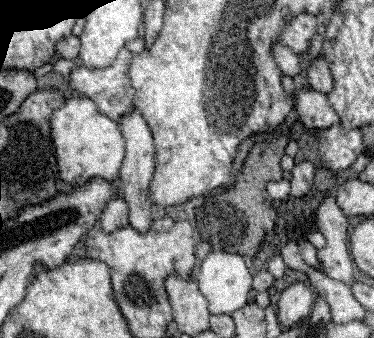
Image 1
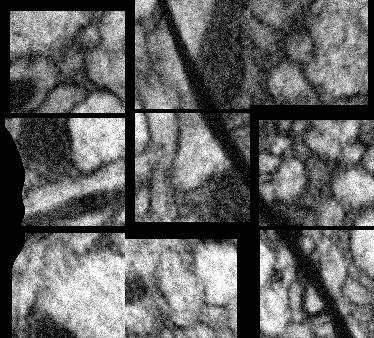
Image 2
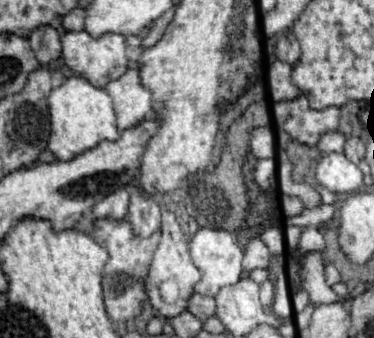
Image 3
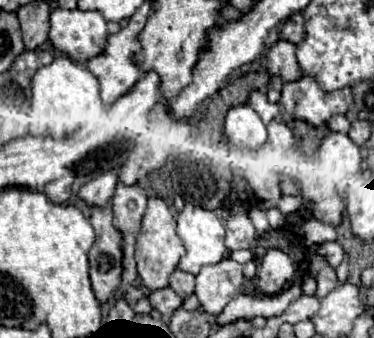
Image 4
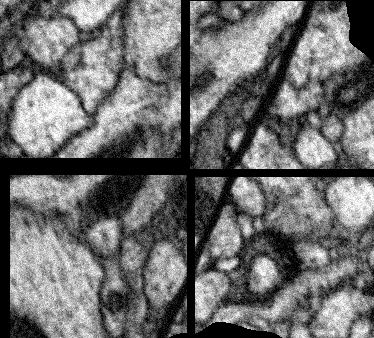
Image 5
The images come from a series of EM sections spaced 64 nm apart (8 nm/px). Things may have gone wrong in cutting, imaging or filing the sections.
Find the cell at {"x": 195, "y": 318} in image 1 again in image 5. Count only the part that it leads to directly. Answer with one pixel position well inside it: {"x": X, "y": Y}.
{"x": 167, "y": 276}

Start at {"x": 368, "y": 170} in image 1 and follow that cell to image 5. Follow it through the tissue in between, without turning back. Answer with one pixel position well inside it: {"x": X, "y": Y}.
{"x": 332, "y": 129}

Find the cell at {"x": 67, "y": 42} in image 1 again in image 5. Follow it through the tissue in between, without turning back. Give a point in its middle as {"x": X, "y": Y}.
{"x": 49, "y": 7}

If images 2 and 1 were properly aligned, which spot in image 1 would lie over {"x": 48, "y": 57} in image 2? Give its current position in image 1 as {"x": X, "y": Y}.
{"x": 29, "y": 63}

